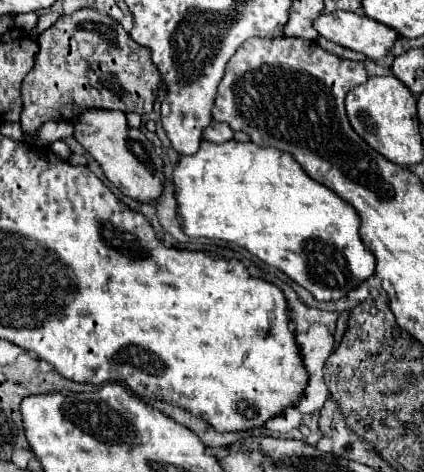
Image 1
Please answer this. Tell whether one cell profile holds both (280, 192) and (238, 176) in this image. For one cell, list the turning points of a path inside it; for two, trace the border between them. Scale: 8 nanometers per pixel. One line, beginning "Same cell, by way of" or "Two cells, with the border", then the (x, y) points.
Same cell, by way of (231, 184)

